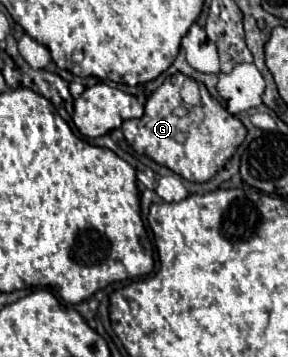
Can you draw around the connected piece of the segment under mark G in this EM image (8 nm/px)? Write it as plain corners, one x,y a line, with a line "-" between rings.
171,75
165,79
165,83
147,99
145,103
145,115
141,119
125,121
121,125
123,135
127,143
141,155
147,155
159,165
169,167
177,175
185,177
193,183
205,183
211,179
219,167
225,165
225,161
231,159
235,149
243,143
247,129
245,125
225,111
203,85
199,85
201,91
201,105
187,105
183,103
179,91
181,91
183,75

